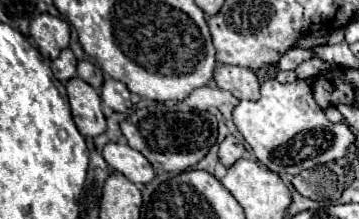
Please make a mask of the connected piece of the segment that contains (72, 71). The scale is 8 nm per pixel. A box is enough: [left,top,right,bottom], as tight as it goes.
[51,49,77,83]

